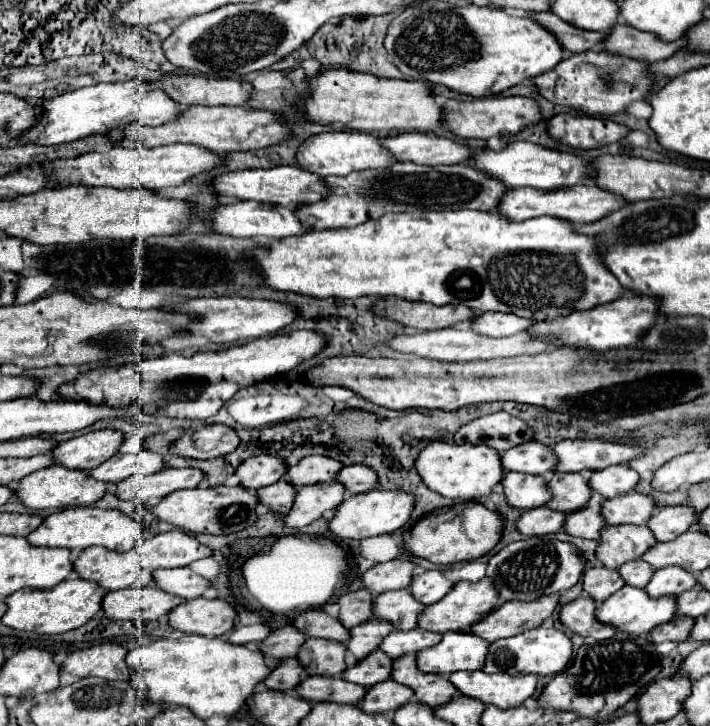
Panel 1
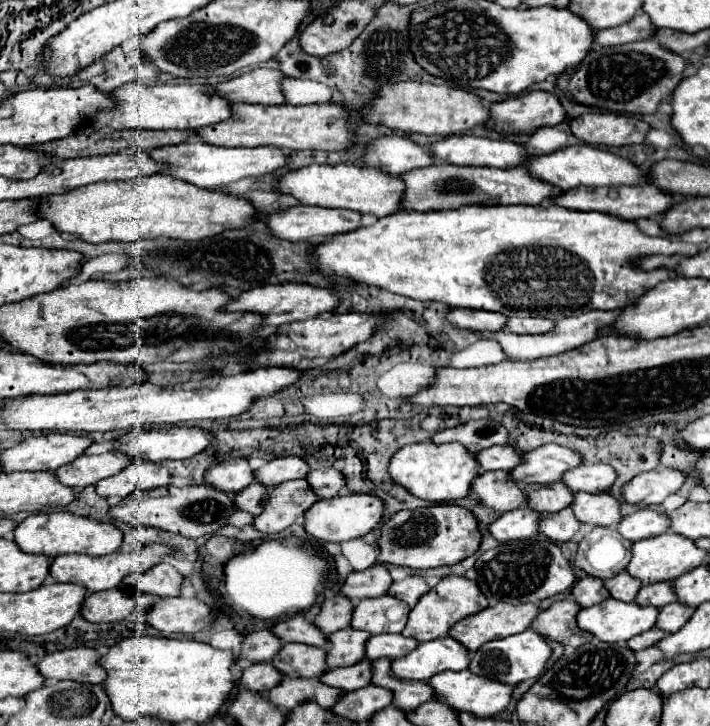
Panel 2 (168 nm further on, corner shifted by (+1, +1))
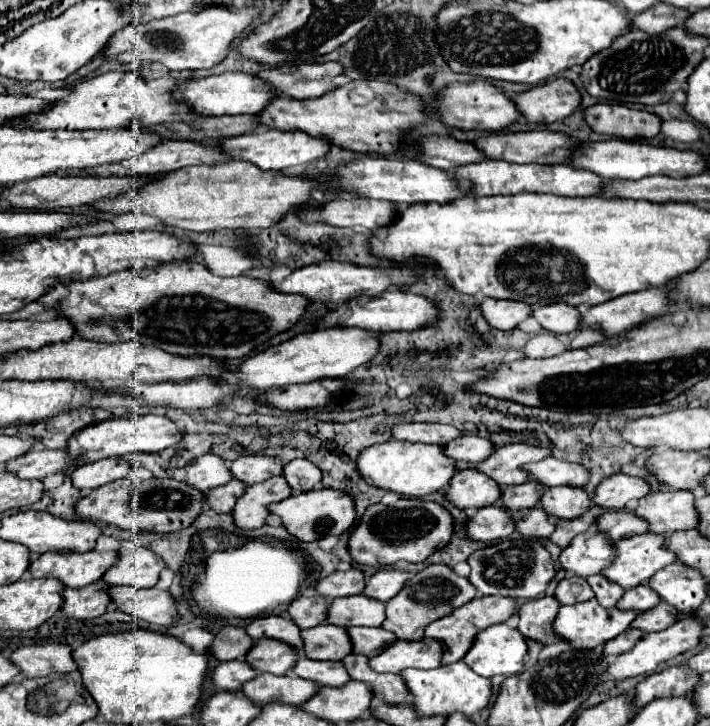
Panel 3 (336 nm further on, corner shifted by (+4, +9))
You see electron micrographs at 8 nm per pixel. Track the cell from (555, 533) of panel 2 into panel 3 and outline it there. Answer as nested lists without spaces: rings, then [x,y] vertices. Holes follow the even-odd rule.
[[[528,508],[528,510],[516,510],[512,512],[512,518],[516,522],[516,528],[526,538],[550,538],[554,532],[554,522],[542,508]]]

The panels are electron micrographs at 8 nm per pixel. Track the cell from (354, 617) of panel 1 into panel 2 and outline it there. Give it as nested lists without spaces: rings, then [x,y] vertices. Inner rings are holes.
[[[333,596],[321,604],[321,610],[319,610],[317,618],[313,620],[313,624],[323,634],[331,634],[331,632],[337,632],[337,630],[343,630],[349,626],[351,612],[353,612],[353,602],[349,598]]]

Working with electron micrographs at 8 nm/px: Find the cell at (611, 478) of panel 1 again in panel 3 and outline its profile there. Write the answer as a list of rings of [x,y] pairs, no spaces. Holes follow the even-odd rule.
[[[554,456],[544,458],[540,462],[534,462],[526,466],[540,484],[552,488],[552,486],[584,486],[590,480],[590,470],[576,462],[558,460]]]

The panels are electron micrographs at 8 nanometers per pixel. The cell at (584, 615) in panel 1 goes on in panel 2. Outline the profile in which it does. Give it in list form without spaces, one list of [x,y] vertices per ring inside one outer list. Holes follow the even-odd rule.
[[[573,600],[553,602],[547,610],[539,612],[539,616],[531,622],[531,628],[535,632],[541,632],[541,636],[545,636],[547,640],[555,640],[563,646],[577,648],[593,638],[591,634],[577,630],[575,616],[579,610],[579,604]]]

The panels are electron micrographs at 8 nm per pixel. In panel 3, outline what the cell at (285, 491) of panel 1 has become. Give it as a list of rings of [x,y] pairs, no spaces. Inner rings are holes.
[[[232,480],[226,486],[218,486],[208,492],[208,506],[216,512],[232,512],[236,500],[246,492],[246,484]]]

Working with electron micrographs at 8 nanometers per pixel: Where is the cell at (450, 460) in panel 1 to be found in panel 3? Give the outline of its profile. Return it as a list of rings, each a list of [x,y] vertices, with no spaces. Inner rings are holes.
[[[390,440],[384,444],[374,444],[360,454],[358,470],[362,478],[370,480],[374,486],[398,492],[408,498],[422,498],[426,494],[446,488],[456,474],[456,460],[444,454],[444,448],[438,444],[412,444]]]

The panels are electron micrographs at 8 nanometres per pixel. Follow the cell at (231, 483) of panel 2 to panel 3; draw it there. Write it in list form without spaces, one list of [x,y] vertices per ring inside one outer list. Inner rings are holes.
[[[204,454],[196,458],[190,466],[186,466],[186,472],[188,472],[186,482],[190,482],[190,486],[198,490],[218,488],[234,478],[228,468],[228,462],[216,454]]]

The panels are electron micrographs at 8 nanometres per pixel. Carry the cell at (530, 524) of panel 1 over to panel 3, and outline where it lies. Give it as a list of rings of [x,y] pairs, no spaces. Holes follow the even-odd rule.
[[[486,506],[468,518],[468,538],[484,544],[504,540],[516,532],[510,512],[502,506]]]

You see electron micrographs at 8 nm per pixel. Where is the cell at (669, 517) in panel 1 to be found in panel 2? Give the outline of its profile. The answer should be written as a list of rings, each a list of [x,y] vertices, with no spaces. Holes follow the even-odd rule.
[[[641,508],[635,514],[625,516],[617,524],[619,534],[629,542],[653,538],[657,534],[667,532],[667,528],[669,528],[667,514],[661,514],[661,512],[655,512],[655,510],[649,510],[649,508]]]

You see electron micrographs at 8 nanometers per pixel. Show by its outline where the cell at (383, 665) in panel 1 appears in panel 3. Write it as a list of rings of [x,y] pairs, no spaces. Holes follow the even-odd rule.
[[[300,658],[294,666],[294,674],[320,686],[344,686],[350,680],[344,662],[314,662],[310,658]]]

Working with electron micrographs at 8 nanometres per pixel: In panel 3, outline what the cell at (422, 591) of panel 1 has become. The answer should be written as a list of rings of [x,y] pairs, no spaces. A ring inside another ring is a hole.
[[[380,570],[370,578],[370,582],[364,588],[364,594],[370,598],[388,602],[404,588],[408,578],[410,578],[408,572],[402,572],[402,570]]]

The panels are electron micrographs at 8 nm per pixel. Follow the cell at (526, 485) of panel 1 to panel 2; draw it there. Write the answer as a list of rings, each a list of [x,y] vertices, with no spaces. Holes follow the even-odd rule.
[[[483,472],[473,480],[471,492],[479,498],[479,502],[487,508],[493,508],[495,512],[503,514],[509,510],[519,508],[525,504],[525,496],[521,490],[521,484],[513,482],[507,472]],[[505,506],[505,508],[501,508]]]

